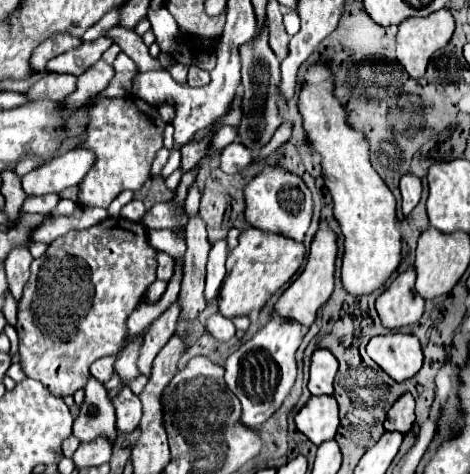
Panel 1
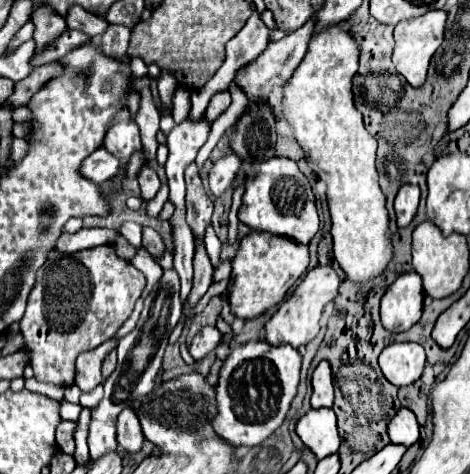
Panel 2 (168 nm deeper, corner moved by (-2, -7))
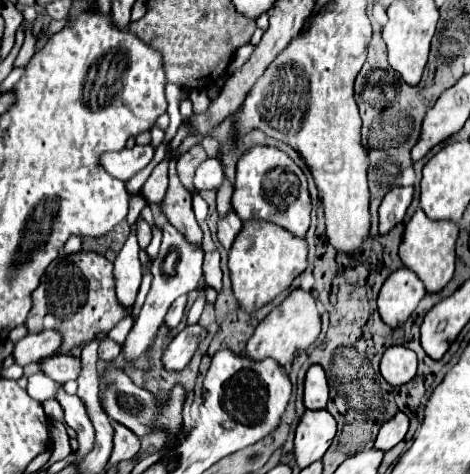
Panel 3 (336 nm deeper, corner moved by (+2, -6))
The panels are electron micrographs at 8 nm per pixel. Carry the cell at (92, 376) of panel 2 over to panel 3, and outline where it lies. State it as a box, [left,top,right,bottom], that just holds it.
[43,355,81,383]

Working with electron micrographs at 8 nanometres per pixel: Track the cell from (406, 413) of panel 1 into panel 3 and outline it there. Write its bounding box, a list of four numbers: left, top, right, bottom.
[375,411,409,451]

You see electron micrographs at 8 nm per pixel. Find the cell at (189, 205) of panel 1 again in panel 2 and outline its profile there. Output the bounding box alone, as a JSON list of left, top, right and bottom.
[195,82,247,170]

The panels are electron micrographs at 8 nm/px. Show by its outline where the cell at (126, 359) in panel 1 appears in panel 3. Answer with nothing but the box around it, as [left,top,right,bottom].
[121,223,203,367]

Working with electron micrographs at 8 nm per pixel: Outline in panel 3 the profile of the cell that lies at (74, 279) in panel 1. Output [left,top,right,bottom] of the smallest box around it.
[27,251,127,353]

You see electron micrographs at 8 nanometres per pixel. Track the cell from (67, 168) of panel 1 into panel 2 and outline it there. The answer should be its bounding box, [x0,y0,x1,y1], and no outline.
[83,148,127,184]

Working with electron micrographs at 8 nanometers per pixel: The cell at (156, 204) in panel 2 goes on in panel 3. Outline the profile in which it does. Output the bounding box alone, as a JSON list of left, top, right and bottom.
[115,221,141,307]

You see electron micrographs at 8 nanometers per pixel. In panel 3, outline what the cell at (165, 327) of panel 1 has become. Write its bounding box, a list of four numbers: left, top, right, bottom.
[163,159,203,245]

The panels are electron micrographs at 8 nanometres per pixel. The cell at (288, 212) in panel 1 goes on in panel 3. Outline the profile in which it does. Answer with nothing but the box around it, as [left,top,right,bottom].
[233,147,311,237]

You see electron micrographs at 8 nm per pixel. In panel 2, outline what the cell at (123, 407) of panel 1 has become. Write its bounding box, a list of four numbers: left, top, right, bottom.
[117,408,143,452]

